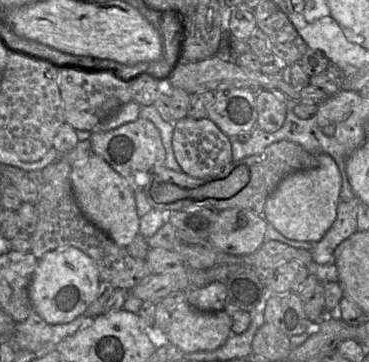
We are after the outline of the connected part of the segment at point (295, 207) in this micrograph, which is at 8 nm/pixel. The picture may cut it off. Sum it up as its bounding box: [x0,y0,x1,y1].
[263,153,342,242]

